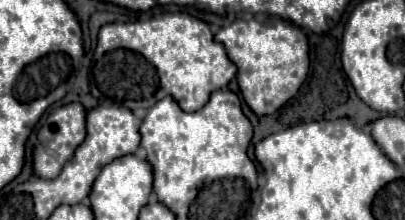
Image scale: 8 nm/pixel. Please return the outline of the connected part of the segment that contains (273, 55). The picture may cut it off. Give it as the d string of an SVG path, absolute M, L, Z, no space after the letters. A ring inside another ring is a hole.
M255 19L233 21L223 27L215 41L221 43L227 51L227 57L237 67L237 83L243 95L243 101L255 115L273 115L281 105L285 105L301 87L309 71L309 43L307 35L287 23L277 21L277 27L263 25Z

